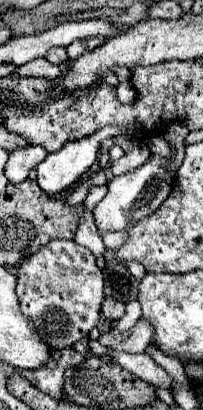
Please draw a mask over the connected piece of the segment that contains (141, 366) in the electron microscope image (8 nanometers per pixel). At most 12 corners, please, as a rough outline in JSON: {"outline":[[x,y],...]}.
{"outline":[[89,340],[92,352],[117,359],[122,368],[158,389],[174,379],[146,353],[121,353]]}

